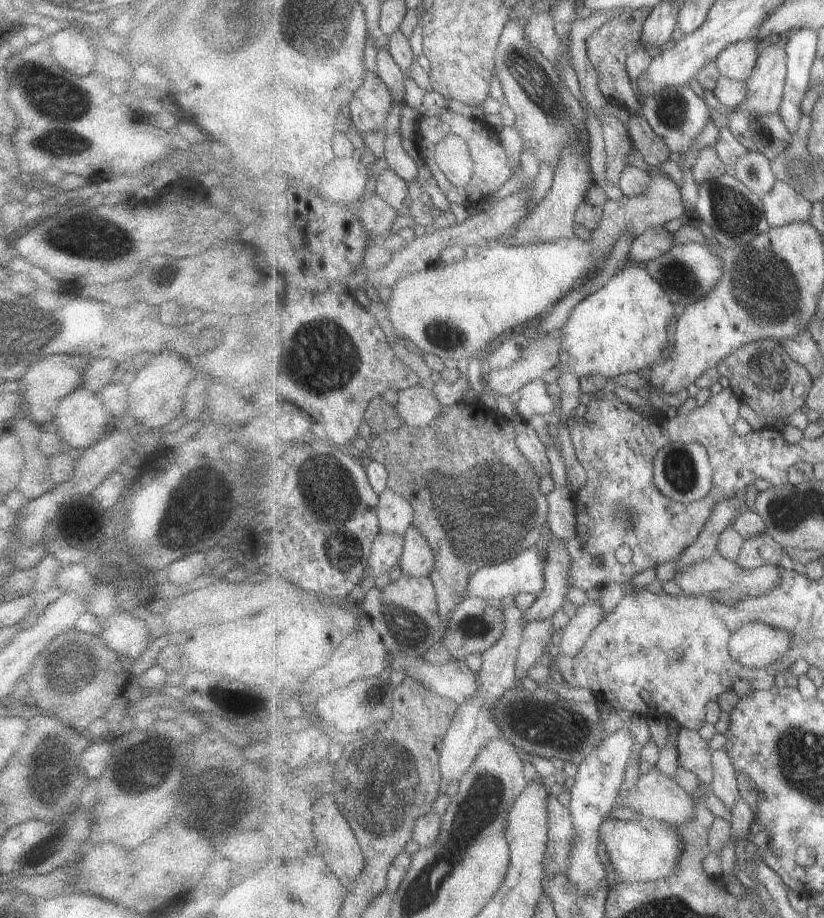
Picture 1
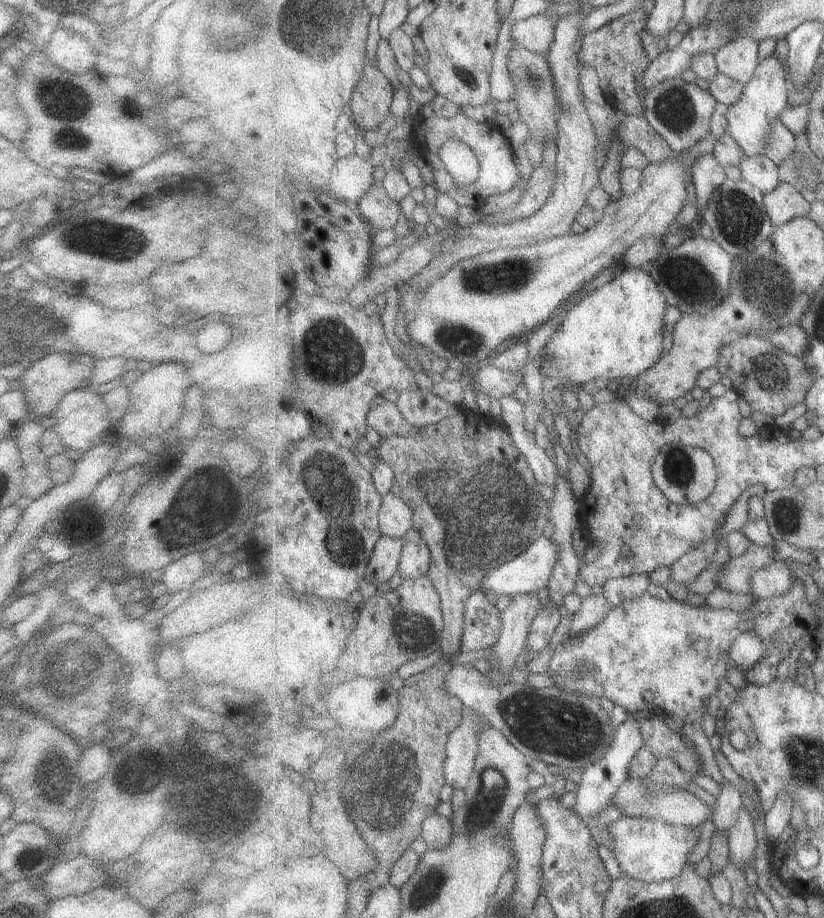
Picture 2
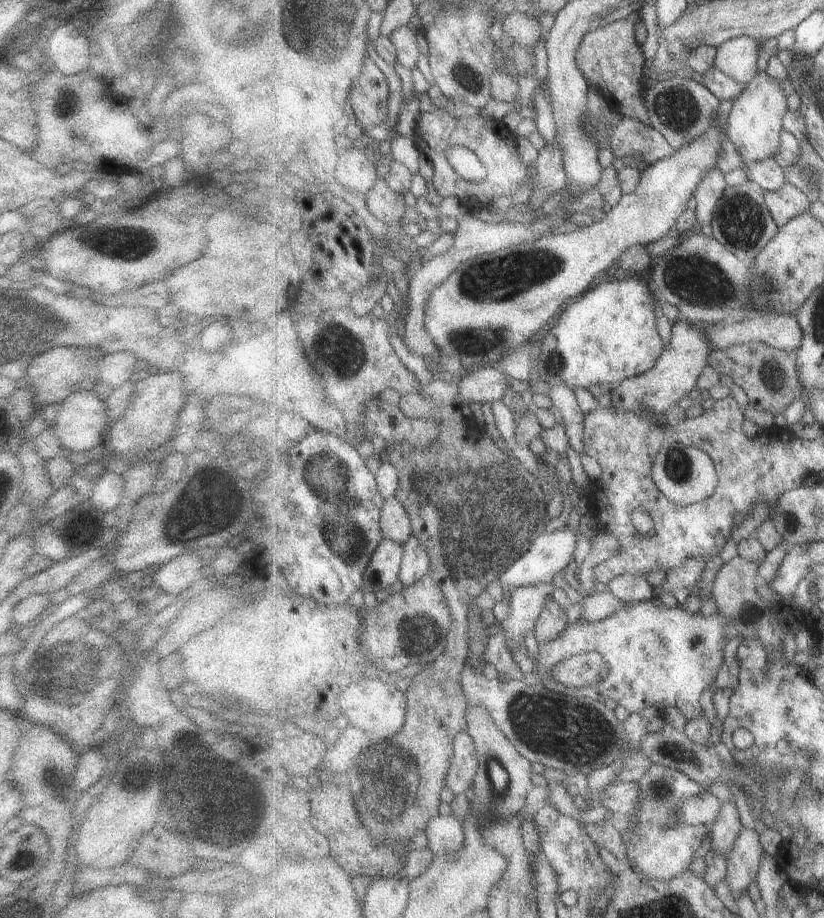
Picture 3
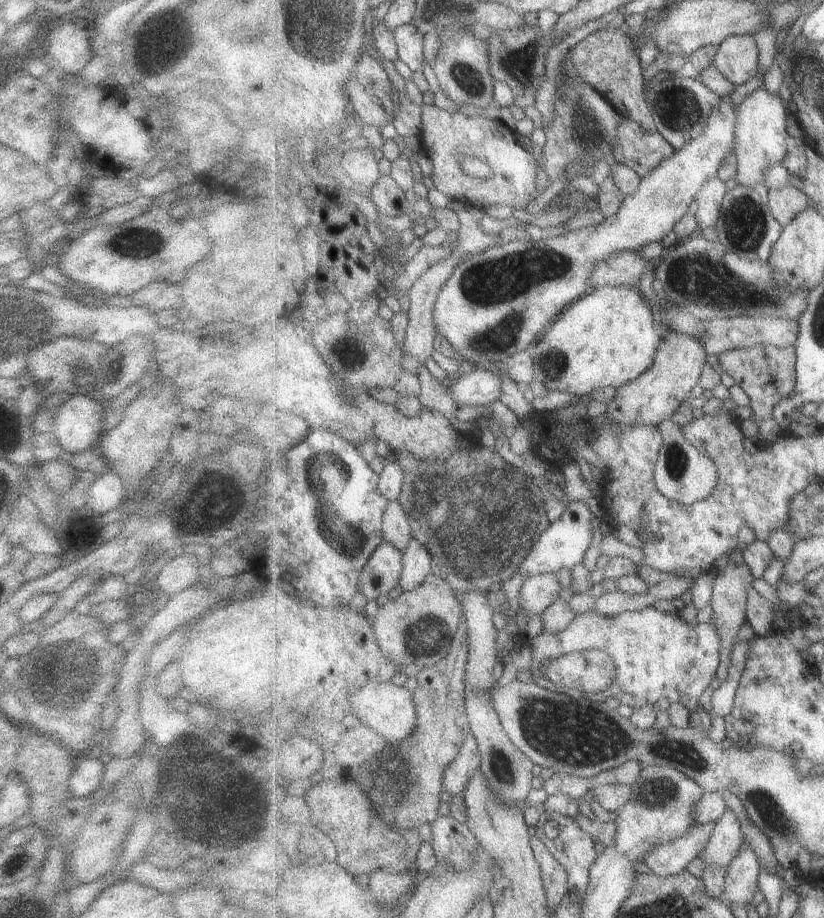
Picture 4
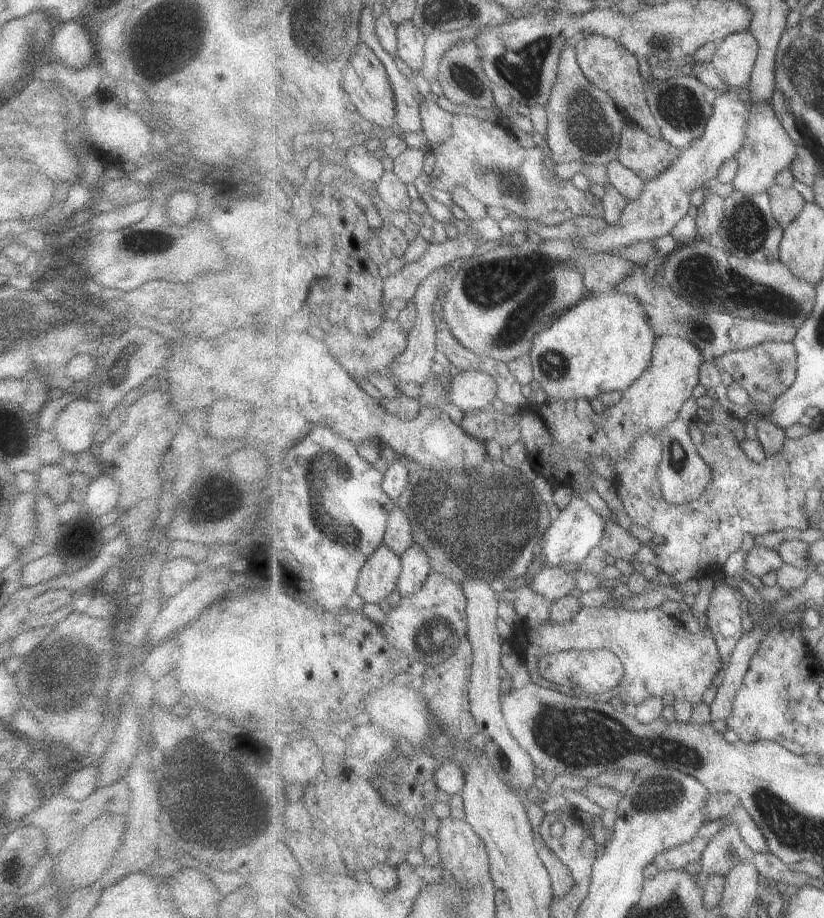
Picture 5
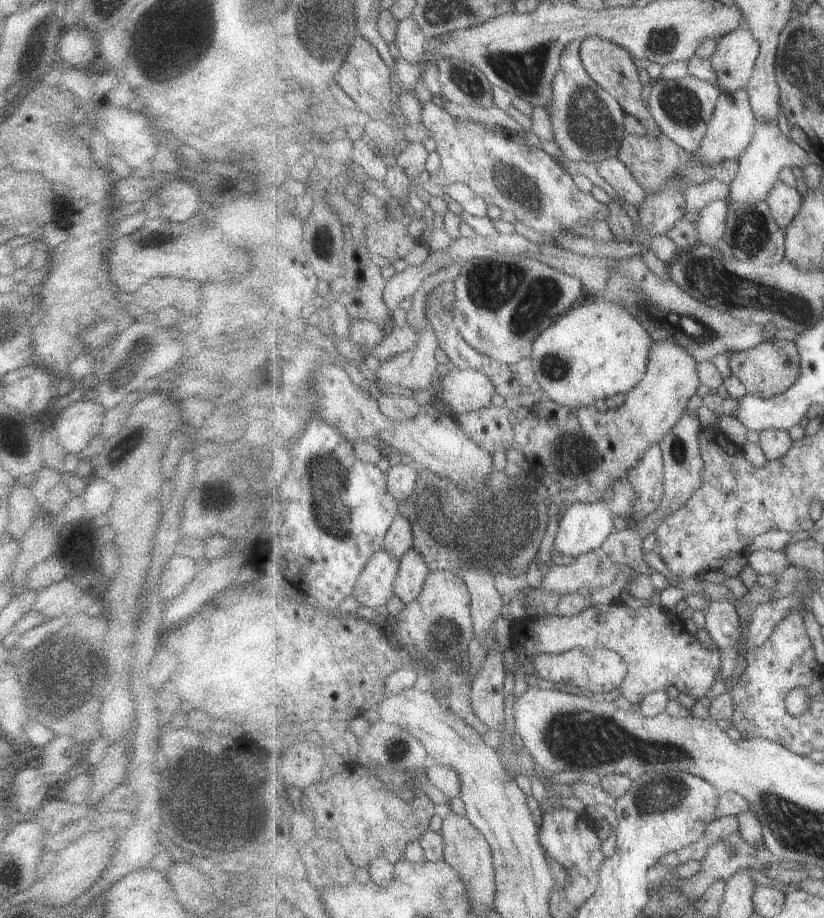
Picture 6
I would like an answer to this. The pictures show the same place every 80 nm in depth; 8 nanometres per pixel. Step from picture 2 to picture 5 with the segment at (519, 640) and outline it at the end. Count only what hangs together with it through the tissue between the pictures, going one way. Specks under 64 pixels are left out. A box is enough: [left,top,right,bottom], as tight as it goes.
[529,565,577,602]

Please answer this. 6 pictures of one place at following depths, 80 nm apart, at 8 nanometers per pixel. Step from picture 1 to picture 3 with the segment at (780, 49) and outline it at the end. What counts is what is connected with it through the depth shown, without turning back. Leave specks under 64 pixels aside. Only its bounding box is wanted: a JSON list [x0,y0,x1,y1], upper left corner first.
[726,71,787,166]

